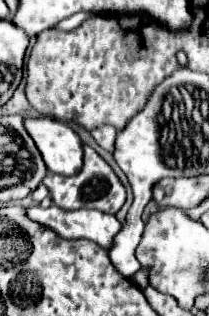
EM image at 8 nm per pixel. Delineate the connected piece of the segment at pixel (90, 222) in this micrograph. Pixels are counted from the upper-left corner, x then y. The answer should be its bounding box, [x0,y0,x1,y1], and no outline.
[26,205,122,249]

